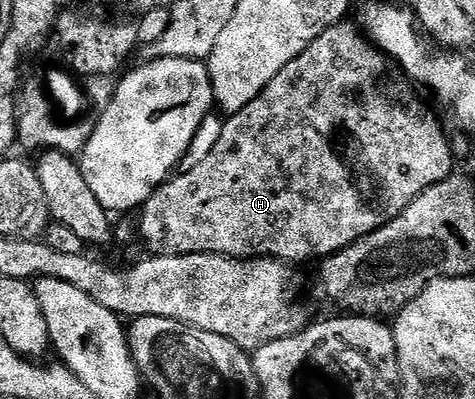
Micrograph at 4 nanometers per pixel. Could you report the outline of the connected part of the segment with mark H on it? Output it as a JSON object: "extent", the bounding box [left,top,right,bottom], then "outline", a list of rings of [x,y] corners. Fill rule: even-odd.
{"extent":[139,23,454,262],"outline":[[[349,23],[336,24],[323,34],[319,34],[319,38],[315,38],[315,42],[311,42],[311,46],[303,50],[299,58],[287,62],[287,66],[283,66],[283,70],[275,74],[275,78],[250,104],[243,106],[243,110],[232,113],[225,120],[223,130],[219,134],[219,142],[215,142],[215,150],[207,154],[204,162],[199,162],[199,166],[191,170],[174,175],[160,188],[155,189],[139,212],[141,236],[145,239],[150,253],[159,256],[178,256],[210,252],[220,256],[231,256],[235,260],[272,258],[286,262],[305,260],[308,256],[317,256],[316,258],[334,256],[347,246],[359,242],[367,234],[387,226],[387,222],[403,214],[403,210],[407,210],[407,206],[411,206],[411,202],[415,202],[415,198],[419,198],[423,190],[454,175],[453,148],[440,126],[419,105],[405,105],[395,93],[384,92],[380,88],[382,57],[378,49],[363,35],[362,29],[356,23],[355,25]]]}

